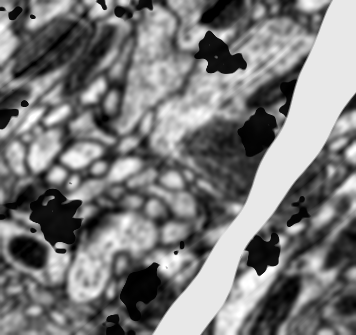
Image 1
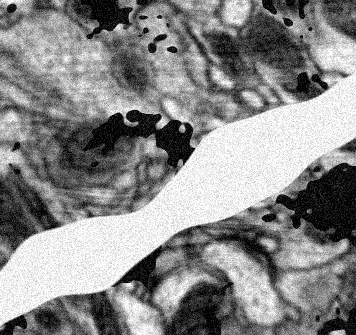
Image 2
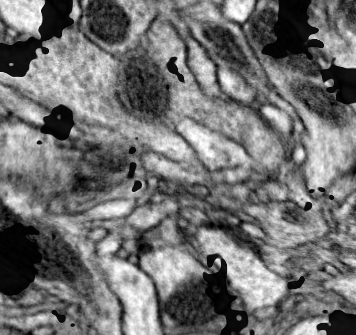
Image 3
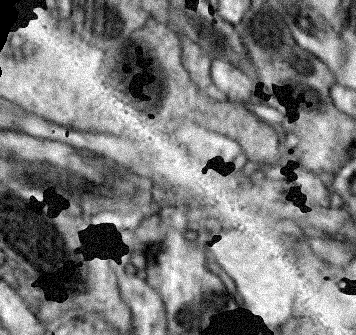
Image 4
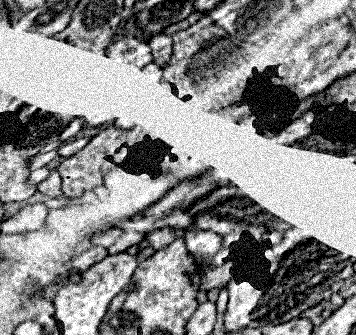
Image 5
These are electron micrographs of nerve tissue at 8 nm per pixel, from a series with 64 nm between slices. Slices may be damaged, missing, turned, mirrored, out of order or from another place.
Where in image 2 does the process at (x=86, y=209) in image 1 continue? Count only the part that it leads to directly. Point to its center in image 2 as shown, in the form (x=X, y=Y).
(x=267, y=243)

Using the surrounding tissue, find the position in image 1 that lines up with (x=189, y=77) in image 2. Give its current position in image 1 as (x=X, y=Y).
(x=129, y=86)

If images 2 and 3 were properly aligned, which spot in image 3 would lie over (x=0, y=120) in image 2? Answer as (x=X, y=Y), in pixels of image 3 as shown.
(x=10, y=137)

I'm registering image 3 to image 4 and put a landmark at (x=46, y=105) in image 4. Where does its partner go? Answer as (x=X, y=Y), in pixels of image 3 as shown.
(x=41, y=92)

